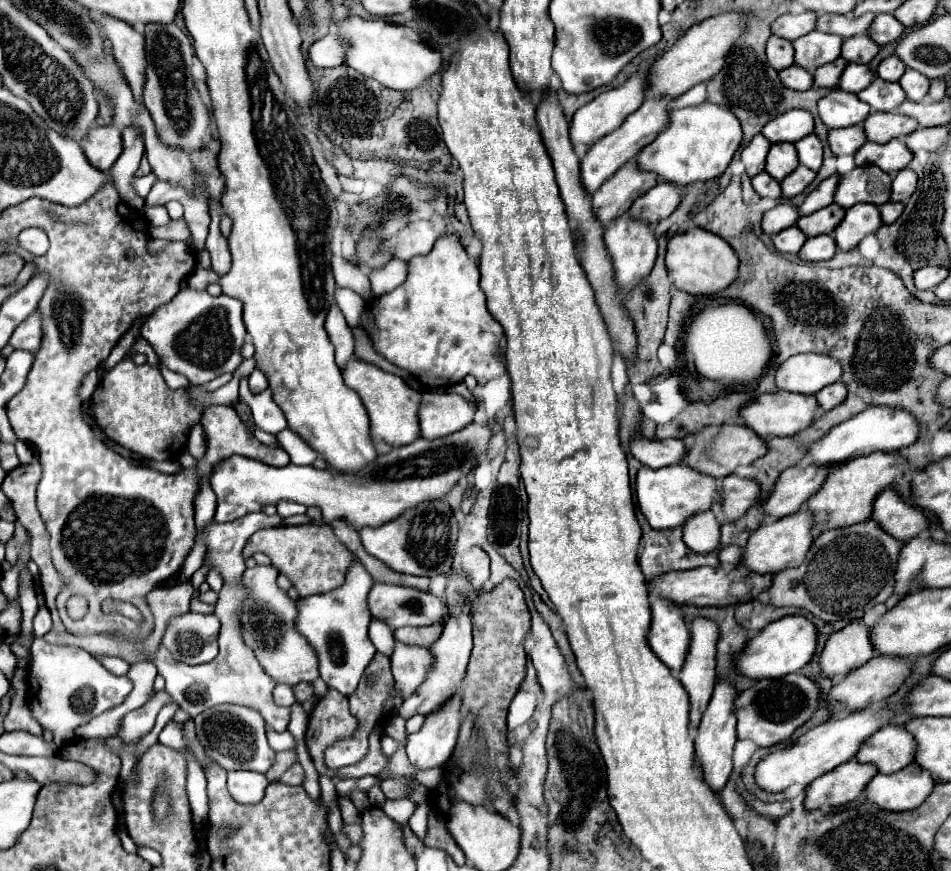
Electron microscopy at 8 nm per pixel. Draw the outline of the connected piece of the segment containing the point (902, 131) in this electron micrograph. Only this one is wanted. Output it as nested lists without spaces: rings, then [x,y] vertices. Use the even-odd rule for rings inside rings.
[[[878,112],[878,114],[870,114],[864,120],[866,138],[876,144],[886,144],[892,138],[908,136],[916,128],[918,128],[916,120],[904,114],[896,114],[896,112]]]

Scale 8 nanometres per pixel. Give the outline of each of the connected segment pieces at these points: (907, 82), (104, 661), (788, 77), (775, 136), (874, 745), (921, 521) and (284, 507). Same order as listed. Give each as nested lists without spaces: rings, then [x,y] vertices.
[[[906,70],[898,82],[904,88],[908,100],[912,100],[912,102],[922,102],[930,88],[930,80],[916,70]]]
[[[98,656],[99,662],[116,675],[126,675],[130,666],[118,657]]]
[[[790,66],[778,72],[780,82],[790,90],[808,90],[812,86],[812,74],[800,66]]]
[[[788,110],[770,120],[762,134],[772,142],[796,142],[814,130],[814,118],[808,110]]]
[[[888,724],[864,740],[854,758],[860,764],[874,764],[884,774],[898,772],[914,762],[912,734],[904,726]]]
[[[890,488],[882,490],[876,496],[870,520],[878,522],[884,532],[888,532],[900,542],[908,542],[928,528],[928,518],[924,516],[924,512],[916,506],[908,506]]]
[[[282,500],[282,502],[278,502],[278,504],[276,504],[276,508],[278,508],[278,516],[282,516],[282,518],[306,512],[306,506],[296,504],[296,502],[284,502],[284,500]]]

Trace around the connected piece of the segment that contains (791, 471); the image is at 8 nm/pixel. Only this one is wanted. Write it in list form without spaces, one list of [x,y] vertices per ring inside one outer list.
[[[808,464],[802,470],[800,466],[792,466],[786,472],[782,472],[770,496],[762,502],[764,516],[770,520],[778,520],[798,512],[804,506],[804,502],[812,496],[812,492],[820,488],[820,482],[824,482],[826,474],[828,466],[816,464]]]

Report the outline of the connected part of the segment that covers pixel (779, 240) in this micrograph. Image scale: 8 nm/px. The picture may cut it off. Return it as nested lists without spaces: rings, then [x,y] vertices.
[[[790,226],[790,228],[782,230],[782,232],[778,232],[776,236],[772,236],[772,240],[774,240],[774,246],[776,246],[778,252],[798,254],[802,244],[806,242],[806,236],[798,226]]]

